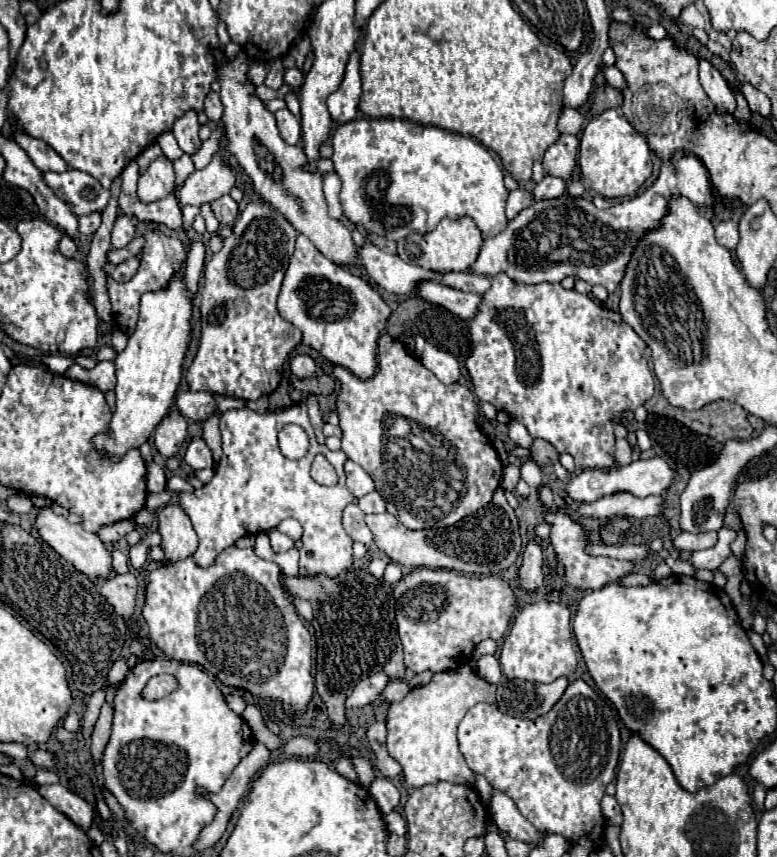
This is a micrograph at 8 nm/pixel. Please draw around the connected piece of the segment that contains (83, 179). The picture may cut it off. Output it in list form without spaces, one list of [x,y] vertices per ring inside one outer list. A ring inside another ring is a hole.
[[[79,170],[65,172],[43,172],[45,184],[55,192],[57,198],[69,204],[75,216],[87,216],[105,210],[111,194],[93,176]]]

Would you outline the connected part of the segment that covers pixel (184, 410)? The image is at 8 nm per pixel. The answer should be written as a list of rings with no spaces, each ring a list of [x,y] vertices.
[[[187,390],[187,392],[177,392],[175,406],[185,418],[189,418],[193,422],[203,422],[213,414],[215,400],[209,392],[191,392],[191,390]]]

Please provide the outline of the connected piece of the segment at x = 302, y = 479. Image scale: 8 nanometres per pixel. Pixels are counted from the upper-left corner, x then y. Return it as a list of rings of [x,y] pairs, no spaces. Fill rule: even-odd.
[[[293,404],[289,408],[273,410],[259,414],[255,410],[227,410],[219,422],[221,438],[223,438],[223,456],[217,464],[215,476],[203,488],[193,492],[179,494],[179,506],[191,518],[193,530],[199,536],[199,548],[193,554],[197,566],[211,566],[217,556],[233,546],[237,538],[265,532],[267,528],[277,526],[281,520],[293,516],[303,524],[303,548],[301,548],[301,564],[299,574],[327,574],[337,576],[343,570],[351,568],[353,540],[345,534],[341,526],[343,508],[355,498],[345,486],[343,464],[347,456],[343,452],[331,452],[329,448],[317,444],[313,426],[307,416],[305,404]],[[285,424],[299,424],[309,436],[309,452],[301,460],[287,460],[277,446],[277,430]],[[317,454],[325,454],[325,458],[335,466],[339,482],[335,486],[319,486],[309,476],[309,468]]]

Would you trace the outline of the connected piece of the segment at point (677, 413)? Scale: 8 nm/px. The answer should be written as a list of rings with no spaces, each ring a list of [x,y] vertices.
[[[657,388],[657,394],[651,400],[647,400],[643,406],[647,412],[667,414],[679,420],[681,424],[685,424],[687,428],[691,428],[693,432],[707,434],[715,438],[717,442],[749,440],[753,434],[753,428],[747,420],[747,412],[727,400],[717,400],[715,404],[707,404],[701,410],[689,412],[689,410],[671,406],[667,398],[661,394],[661,390]]]

